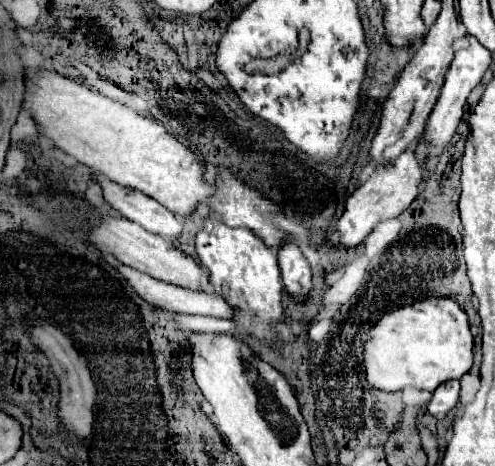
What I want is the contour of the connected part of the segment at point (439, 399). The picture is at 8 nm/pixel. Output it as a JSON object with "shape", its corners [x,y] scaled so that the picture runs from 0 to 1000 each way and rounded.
{"shape":[[[863,642],[842,646],[834,655],[822,655],[814,663],[802,663],[798,672],[782,672],[762,697],[745,710],[745,736],[737,736],[737,792],[741,792],[741,818],[774,839],[810,839],[818,830],[842,830],[859,839],[875,839],[875,856],[863,869],[863,882],[895,899],[927,861],[927,818],[939,800],[947,800],[956,788],[956,719],[947,710],[943,676],[939,667],[911,642]]]}

